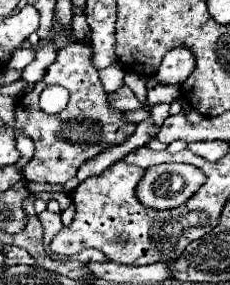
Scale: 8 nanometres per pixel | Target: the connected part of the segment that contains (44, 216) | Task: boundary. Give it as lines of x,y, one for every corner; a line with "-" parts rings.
43,211
43,213
39,215
39,219
41,219
43,231
45,231
45,235
43,235
43,243
45,243
45,247
47,247
47,245
51,243
51,239
61,231
61,217
59,217
57,213

